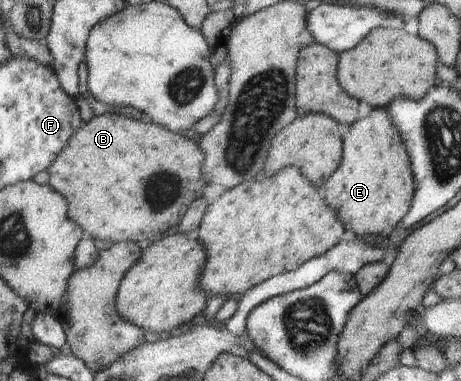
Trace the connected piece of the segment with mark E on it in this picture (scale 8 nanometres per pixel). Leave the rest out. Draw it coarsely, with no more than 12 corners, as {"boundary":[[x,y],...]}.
{"boundary":[[386,107],[345,129],[324,188],[350,235],[398,230],[414,170]]}

